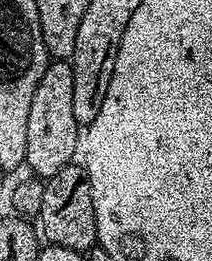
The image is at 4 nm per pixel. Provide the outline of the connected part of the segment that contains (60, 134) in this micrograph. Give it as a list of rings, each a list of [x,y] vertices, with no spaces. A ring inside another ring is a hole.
[[[54,60],[47,65],[44,76],[40,76],[40,84],[36,84],[36,92],[32,92],[32,108],[28,111],[28,148],[25,165],[30,166],[29,173],[43,180],[56,176],[64,167],[75,161],[74,153],[80,150],[80,127],[76,120],[76,112],[72,112],[72,84],[74,68],[69,61]]]

